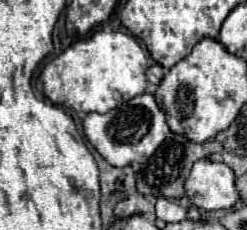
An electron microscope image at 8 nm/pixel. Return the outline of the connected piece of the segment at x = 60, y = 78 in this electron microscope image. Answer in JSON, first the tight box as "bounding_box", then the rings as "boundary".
{"bounding_box":[36,31,148,113],"boundary":[[[96,31],[94,37],[90,39],[82,39],[76,41],[74,45],[70,45],[64,53],[60,53],[56,59],[52,59],[50,63],[46,63],[46,67],[36,80],[36,87],[41,91],[54,105],[62,105],[68,109],[74,109],[78,113],[108,113],[116,107],[114,101],[114,93],[120,93],[124,101],[142,95],[148,89],[148,81],[146,81],[146,69],[148,69],[148,57],[144,53],[144,49],[140,47],[140,43],[122,33],[122,31]]]}

